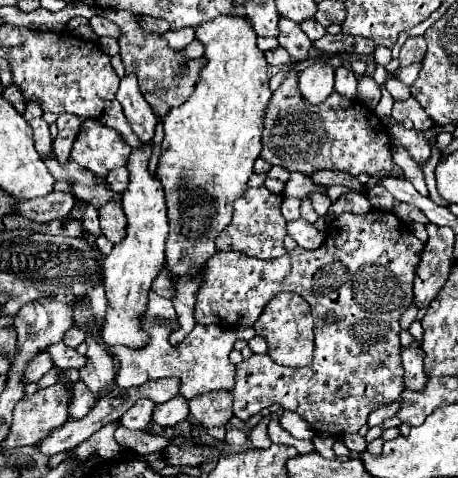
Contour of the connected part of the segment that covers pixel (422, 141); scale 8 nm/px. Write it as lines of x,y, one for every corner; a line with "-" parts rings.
396,122
388,130
392,134
392,142
402,144
418,164
424,164
430,158
430,146
422,130
416,130
416,128
406,130
402,124
396,124

